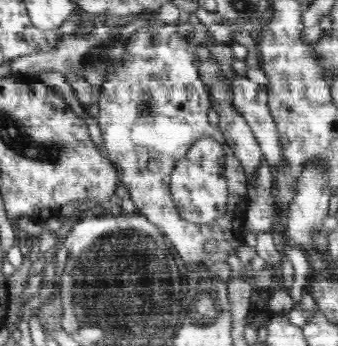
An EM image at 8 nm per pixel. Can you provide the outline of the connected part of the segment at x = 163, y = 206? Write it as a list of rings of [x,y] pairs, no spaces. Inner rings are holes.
[[[159,24],[158,28],[139,29],[129,37],[125,61],[108,67],[98,101],[97,120],[107,158],[116,168],[122,185],[128,188],[138,213],[161,229],[189,268],[200,262],[208,265],[221,261],[226,263],[228,255],[236,254],[238,245],[247,239],[243,228],[250,185],[234,150],[225,142],[219,127],[212,128],[208,120],[211,103],[196,66],[196,49],[205,45],[215,53],[221,66],[220,74],[228,83],[235,76],[233,64],[236,59],[231,45],[208,41],[206,29],[196,25],[188,38],[182,38],[174,25],[164,30]],[[204,136],[220,143],[226,154],[229,199],[226,213],[220,219],[197,225],[180,217],[170,192],[170,180],[178,159],[182,159],[188,149]],[[212,239],[217,241],[217,248],[208,253],[204,250],[204,243]]]

